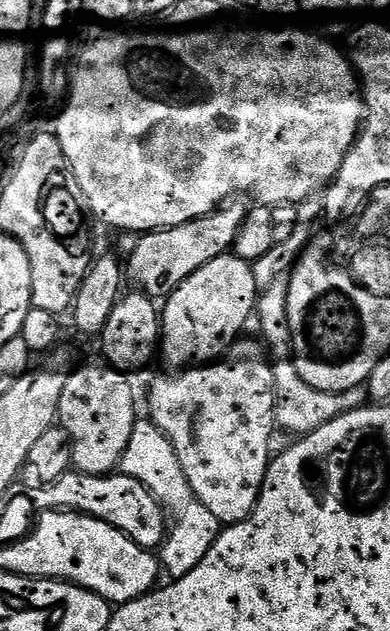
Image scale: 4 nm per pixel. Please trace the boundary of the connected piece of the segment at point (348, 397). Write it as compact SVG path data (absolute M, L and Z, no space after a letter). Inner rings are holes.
M291 351L280 352L271 361L274 374L274 414L276 415L277 429L282 433L293 432L293 437L303 438L311 436L326 422L334 422L342 414L350 414L356 408L365 407L368 400L367 387L351 388L345 392L327 392L326 390L314 390L302 374L298 374L298 366Z

